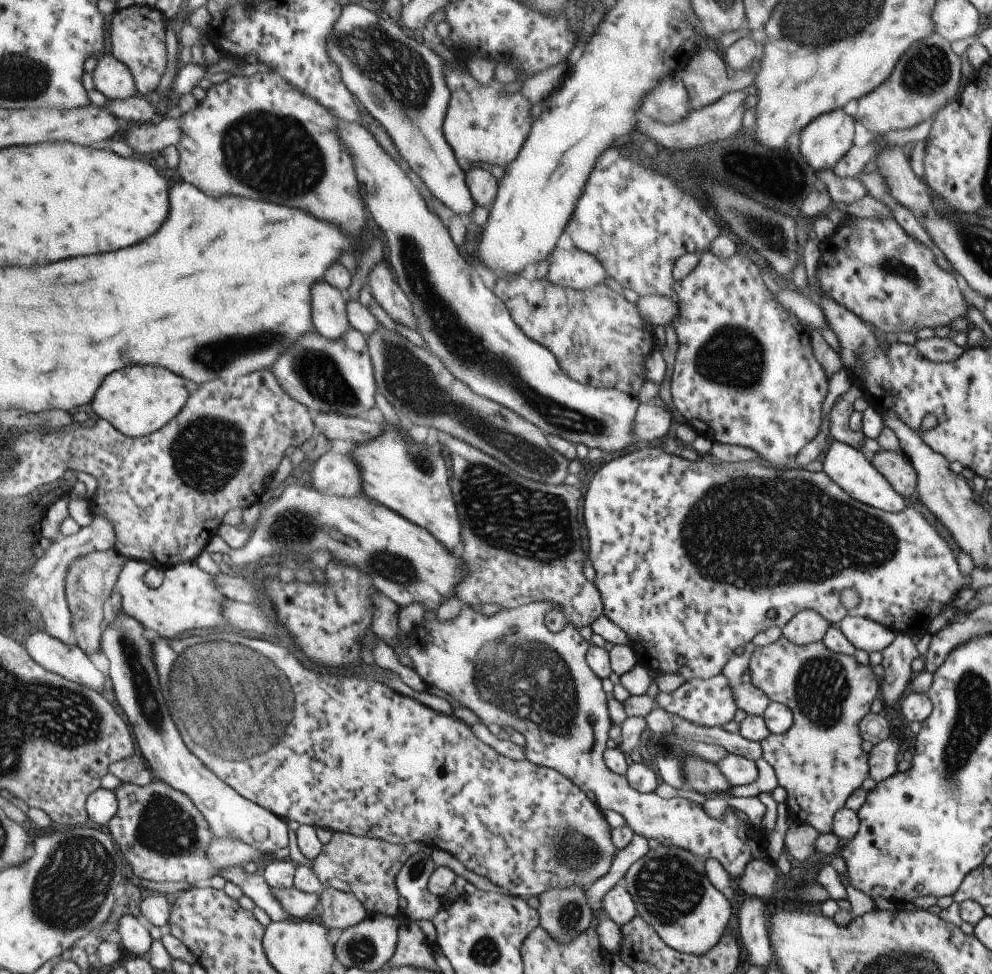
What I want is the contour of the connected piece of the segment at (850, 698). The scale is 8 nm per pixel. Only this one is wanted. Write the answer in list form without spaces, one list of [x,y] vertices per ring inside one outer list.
[[[783,635],[772,643],[756,646],[749,656],[748,669],[750,684],[762,690],[769,701],[786,706],[792,714],[791,726],[784,733],[770,733],[759,743],[762,757],[776,774],[778,786],[785,789],[785,806],[791,808],[793,818],[803,820],[818,833],[828,833],[835,811],[844,806],[848,796],[868,777],[868,760],[861,750],[858,724],[870,712],[873,698],[879,696],[879,679],[868,667],[860,666],[853,655],[830,651],[822,641],[796,645]]]

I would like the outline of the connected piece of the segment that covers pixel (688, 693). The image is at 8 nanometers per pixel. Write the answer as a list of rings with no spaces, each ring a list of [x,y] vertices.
[[[719,673],[708,679],[691,679],[683,681],[670,693],[658,693],[655,705],[659,705],[669,715],[684,718],[686,721],[701,725],[702,727],[721,727],[733,718],[736,709],[735,699],[732,697],[731,685]]]

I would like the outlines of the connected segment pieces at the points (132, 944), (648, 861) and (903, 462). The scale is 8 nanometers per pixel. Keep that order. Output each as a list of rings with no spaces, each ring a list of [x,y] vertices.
[[[130,914],[123,916],[119,920],[118,930],[125,950],[138,957],[146,957],[154,941],[149,929],[150,925],[142,918]]]
[[[659,843],[634,860],[622,876],[639,915],[669,948],[700,955],[717,944],[731,918],[730,902],[711,885],[703,870],[704,859],[691,852]]]
[[[879,448],[868,459],[899,496],[906,500],[915,496],[916,472],[903,454]]]

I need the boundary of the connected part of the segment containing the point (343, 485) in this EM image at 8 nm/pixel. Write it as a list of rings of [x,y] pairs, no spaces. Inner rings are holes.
[[[327,451],[313,456],[310,484],[314,489],[327,496],[353,498],[361,494],[361,481],[358,467],[350,452],[339,454]]]

